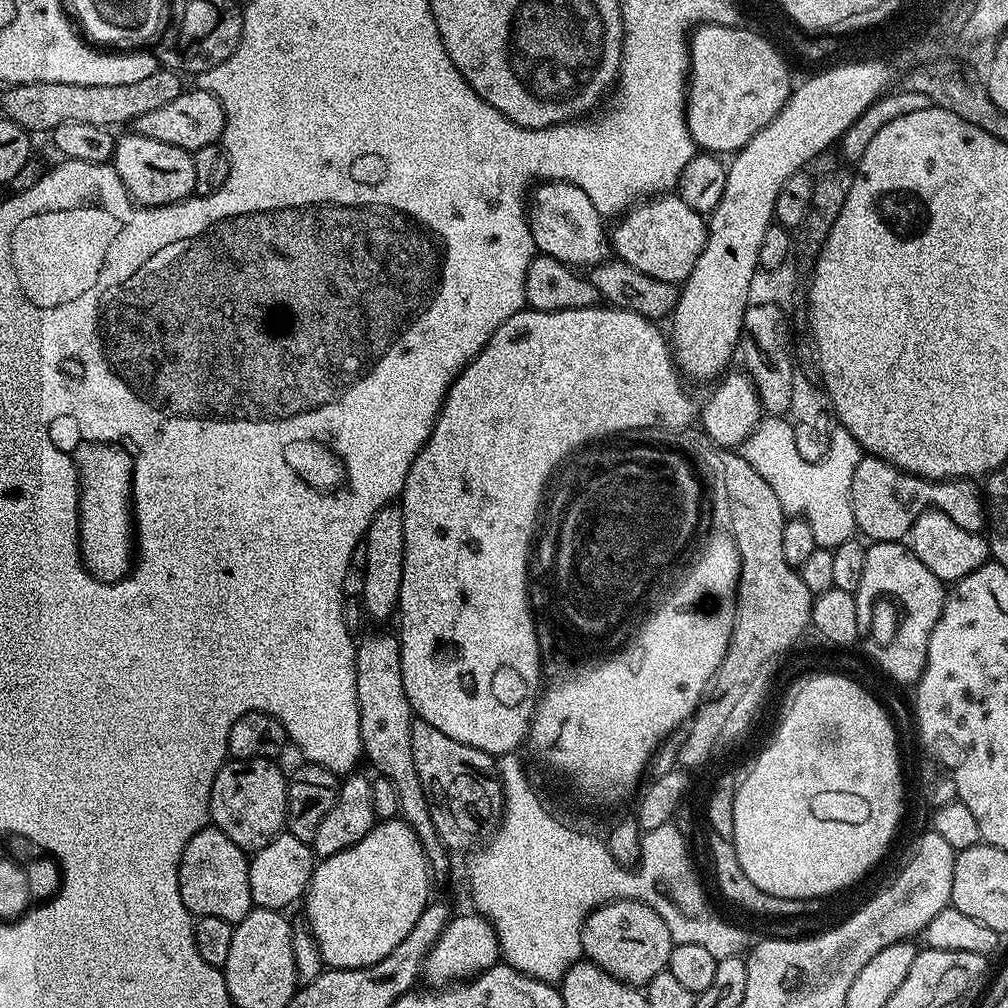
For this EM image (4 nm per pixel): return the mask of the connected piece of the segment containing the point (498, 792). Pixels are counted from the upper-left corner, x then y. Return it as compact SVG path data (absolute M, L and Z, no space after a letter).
M419 718L412 722L410 750L414 750L414 767L418 769L418 778L422 778L422 790L426 790L434 830L438 830L438 838L445 848L456 853L463 848L472 850L483 845L499 828L500 818L504 815L504 786L500 781L500 771L496 768L497 757L474 746L454 742L454 738L442 734L442 730L437 730L430 726L430 722Z

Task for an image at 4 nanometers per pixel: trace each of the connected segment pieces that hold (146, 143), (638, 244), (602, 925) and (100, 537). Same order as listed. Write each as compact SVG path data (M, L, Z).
M135 134L121 135L116 141L116 149L112 151L110 163L118 178L122 178L124 189L133 201L152 210L159 210L164 204L187 200L196 191L192 153L170 146L170 142L158 142L154 138Z
M661 194L637 203L628 209L615 221L616 225L610 228L610 248L619 259L625 260L634 270L642 270L644 274L650 274L652 278L658 278L660 282L679 285L688 279L688 275L694 270L694 262L698 262L698 254L706 246L708 226L705 217L701 213L690 210L686 202L682 202L679 195Z
M612 900L595 908L584 919L580 931L581 953L623 984L633 986L647 986L654 974L667 969L672 946L672 935L666 922L662 922L650 906L637 900Z
M90 442L76 453L80 473L79 542L84 565L99 580L112 583L128 575L134 562L132 457L117 445Z

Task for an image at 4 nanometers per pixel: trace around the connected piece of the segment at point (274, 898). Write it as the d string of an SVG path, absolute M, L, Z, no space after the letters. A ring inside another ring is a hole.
M286 830L281 832L266 846L262 846L262 850L251 853L248 873L253 905L275 912L284 912L291 904L299 905L308 891L308 883L312 881L312 871L315 870L317 863L311 844L294 838Z

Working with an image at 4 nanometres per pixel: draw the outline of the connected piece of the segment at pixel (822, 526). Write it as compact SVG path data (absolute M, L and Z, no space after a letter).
M780 418L761 419L756 429L739 445L738 451L754 470L758 470L758 474L762 474L762 478L766 478L766 482L770 482L770 490L778 494L778 502L782 502L785 513L802 514L810 530L814 530L817 545L834 549L857 535L852 498L862 455L860 443L850 430L833 427L830 447L823 460L807 461L793 443L793 429L784 428L784 422Z

